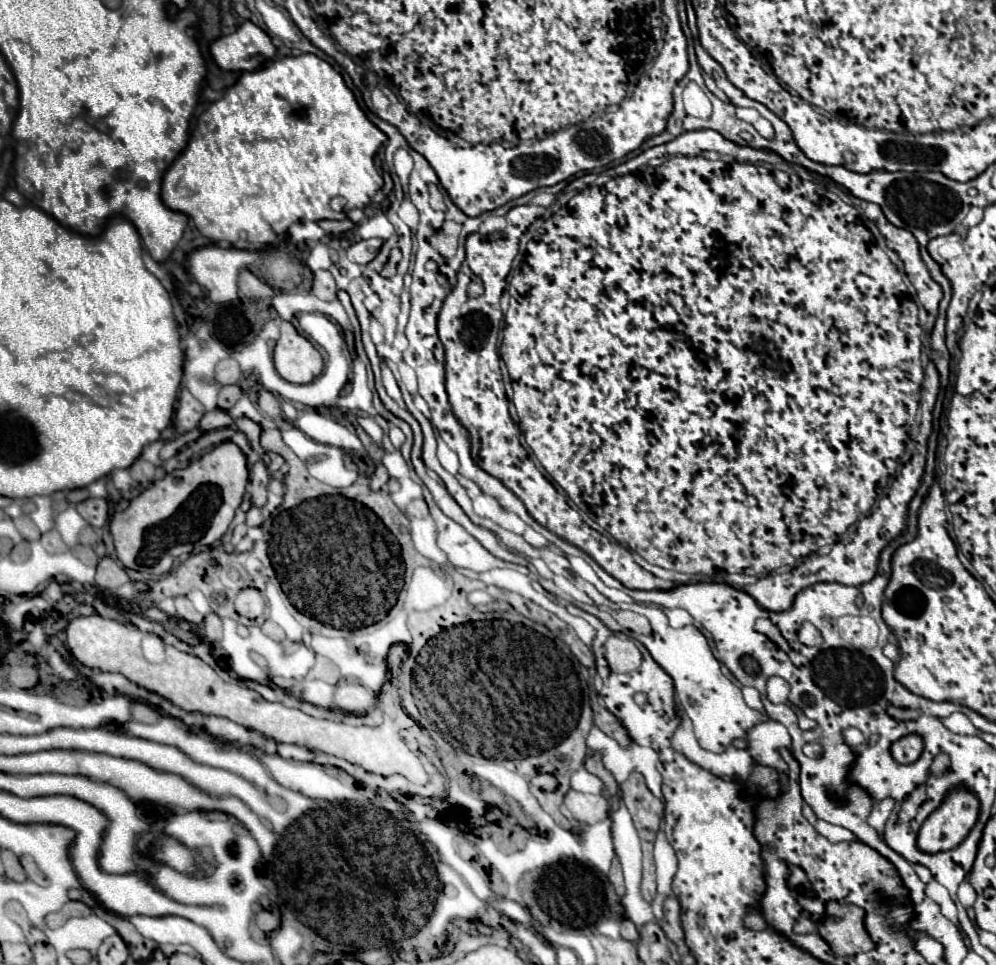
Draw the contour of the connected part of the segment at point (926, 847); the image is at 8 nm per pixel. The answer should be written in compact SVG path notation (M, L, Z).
M951 790L943 804L929 814L917 834L917 848L927 854L959 846L979 816L979 802L967 790Z

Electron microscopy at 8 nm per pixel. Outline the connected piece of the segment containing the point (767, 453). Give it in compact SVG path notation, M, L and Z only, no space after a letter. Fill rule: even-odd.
M693 130L693 132L685 132L685 134L677 136L675 140L667 142L667 144L663 144L663 146L649 148L649 150L641 152L637 158L627 160L627 162L623 162L623 164L619 164L619 166L615 166L615 168L611 168L611 170L605 170L603 174L609 176L607 182L587 186L585 190L577 192L577 194L575 194L567 204L563 204L563 206L559 206L559 204L553 204L553 206L549 206L549 208L541 208L541 206L533 206L533 204L515 206L515 208L511 208L511 210L507 212L507 228L505 228L501 234L497 234L497 236L481 236L481 234L477 234L477 232L475 232L475 234L469 234L467 240L465 240L465 252L467 252L467 256L465 256L465 262L461 264L461 270L457 272L457 284L451 288L451 292L449 292L447 298L443 300L443 306L441 306L441 312L439 312L439 318L437 318L437 334L439 334L439 338L441 338L443 346L445 346L445 388L447 388L449 404L451 404L451 410L453 410L455 418L457 418L457 420L461 422L461 426L469 432L469 442L471 442L471 456L473 456L473 460L475 460L487 474L491 474L491 476L495 476L497 480L501 480L501 482L525 504L527 512L529 512L541 526L545 526L547 530L551 530L551 532L557 534L559 538L567 540L569 544L577 544L579 548L583 548L583 552L587 552L607 574L611 574L613 578L617 578L617 580L627 588L633 588L633 590L669 590L675 586L674 583L668 583L645 570L643 566L639 566L639 564L633 560L633 554L629 554L629 550L633 550L633 552L637 552L643 560L647 560L649 564L657 564L657 566L661 566L661 568L677 570L677 572L685 572L685 574L703 574L703 576L707 576L707 578L721 576L721 574L755 576L757 580L755 580L753 584L741 586L741 590L747 592L749 596L753 596L755 602L757 602L763 610L769 610L769 612L785 612L785 610L791 608L791 604L793 604L793 600L795 600L795 594L799 594L803 588L813 586L813 584L817 584L817 582L839 582L839 584L849 584L849 586L861 586L861 584L869 582L869 580L875 576L875 572L877 572L877 562L879 562L881 550L883 550L891 540L895 540L895 538L907 528L907 508L909 508L909 502L913 500L917 488L921 486L921 478L923 478L923 472L925 472L927 440L929 438L929 432L932 432L932 411L940 388L940 376L935 364L930 362L925 370L923 382L923 366L921 366L921 326L919 326L919 318L917 318L919 308L917 308L917 304L913 302L913 298L911 298L911 294L909 294L909 290L907 290L907 286L905 286L905 282L903 282L903 274L897 270L897 266L891 262L889 254L877 244L875 236L869 232L869 228L867 228L867 222L871 222L869 218L873 218L873 222L875 222L875 224L879 226L879 230L885 234L887 246L889 246L891 250L895 250L895 252L899 254L899 258L905 262L905 274L909 276L909 280L911 280L913 286L917 288L919 300L923 302L923 306L925 306L925 310L927 310L928 319L925 329L928 332L931 332L935 324L937 306L939 306L943 294L941 294L941 286L929 276L929 270L927 270L925 262L921 260L919 244L917 244L915 236L913 236L909 230L901 230L901 228L895 228L893 224L889 224L889 220L883 216L883 212L881 212L881 208L879 208L877 204L869 204L869 202L851 196L852 203L865 210L865 214L861 216L855 206L845 204L839 194L835 194L833 190L829 190L829 180L825 180L823 176L819 176L819 174L815 174L815 172L809 172L809 170L803 173L801 166L785 164L785 160L783 160L781 156L779 156L779 162L777 162L777 154L775 154L775 152L769 152L769 150L753 150L753 148L737 146L737 144L731 144L731 142L729 142L729 150L731 150L731 152L727 152L727 142L729 142L729 140L725 140L725 138L723 138L719 132L715 132L715 130ZM705 150L719 150L721 154L729 154L729 156L733 156L735 160L733 160L733 162L707 160L705 156L699 156L699 154L705 152ZM541 214L543 214L541 226L535 228L535 234L531 236L531 240L529 240L527 246L525 246L525 256L523 256L521 268L519 268L519 272L513 272L513 276L511 276L511 280L509 280L509 284L507 284L507 292L509 292L511 300L509 300L509 310L505 312L505 326L503 326L503 312L501 312L501 308L499 308L499 298L501 298L501 292L503 292L503 288L505 288L505 278L507 278L507 274L509 274L509 270L511 270L513 258L515 258L517 252L519 252L519 238L521 238L521 234L529 228L529 224L533 224L537 221L537 218L539 218ZM473 276L479 276L479 278L483 280L485 292L483 292L483 296L479 296L479 298L469 298L469 296L467 296L467 286L469 286L469 282L471 282ZM501 326L503 326L501 358L503 358L503 362L505 362L505 366L507 366L507 372L509 372L509 376L511 376L513 404L515 404L515 408L517 408L519 428L517 428L517 424L515 424L515 422L511 420L511 416L509 416L509 410L507 410L509 402L507 402L505 384L503 384L501 368L499 368L497 334L499 334ZM919 404L921 405L921 434L917 434L917 436L913 438L913 436L911 436L911 430L913 430L913 426L915 426L915 418L917 418ZM519 430L523 432L523 436L525 436L529 448L533 450L533 454L537 456L537 460L541 462L541 466L547 470L547 474L549 474L549 470L597 470L597 474L577 474L577 482L573 482L573 478L561 478L561 488L567 492L567 496L575 502L575 506L577 506L583 514L587 514L591 520L595 520L595 522L597 522L603 530L607 530L617 542L613 542L613 538L605 538L605 534L601 534L601 532L593 530L591 526L587 526L580 514L569 514L571 507L569 506L569 502L567 502L567 498L565 498L565 494L557 492L557 486L555 486L551 480L547 480L547 478L537 470L535 460L527 456L527 450L525 450L525 448L521 446L521 442L519 442L519 436L521 436ZM837 544L843 544L845 554L843 554L843 552L837 554L837 556L833 554L833 548L835 548Z

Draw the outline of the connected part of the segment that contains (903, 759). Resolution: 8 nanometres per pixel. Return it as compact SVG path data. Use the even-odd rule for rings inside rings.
M909 734L899 738L897 742L891 744L891 756L899 762L899 764L911 764L921 756L923 750L923 742L917 734Z

